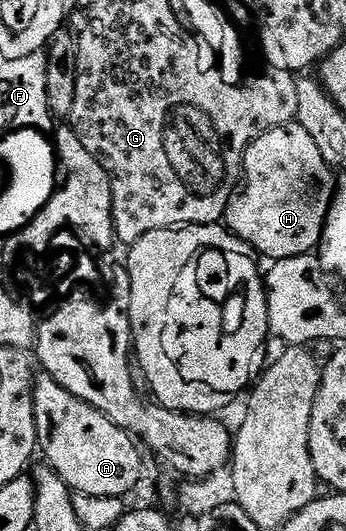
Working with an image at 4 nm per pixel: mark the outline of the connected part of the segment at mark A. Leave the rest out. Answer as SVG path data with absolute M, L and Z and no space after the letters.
M46 373L35 376L35 392L33 393L33 417L37 425L37 447L44 455L46 466L51 467L60 475L72 492L93 497L109 497L118 500L135 488L144 474L143 459L139 456L136 440L122 431L109 417L105 417L97 409L93 409L85 401L73 397L69 389L57 385L53 377Z

